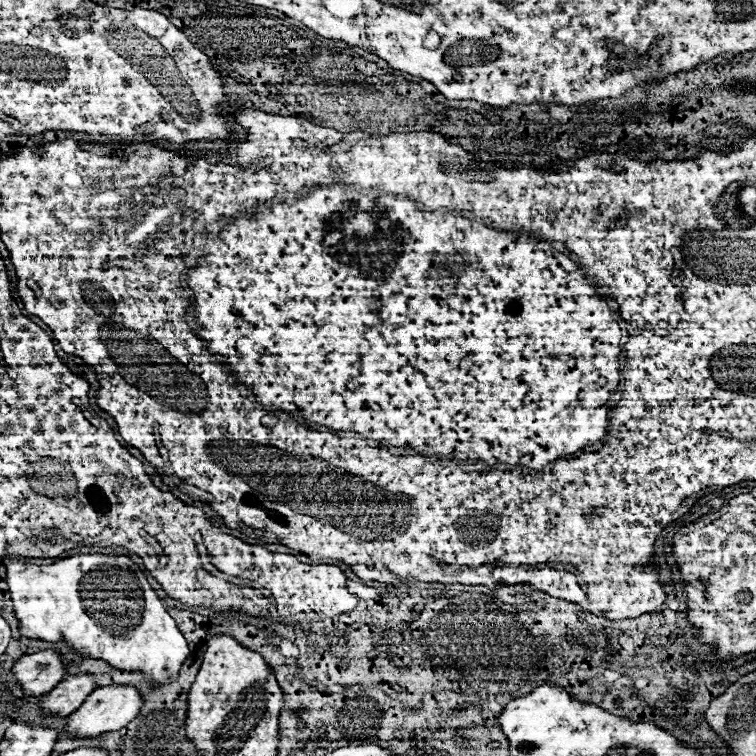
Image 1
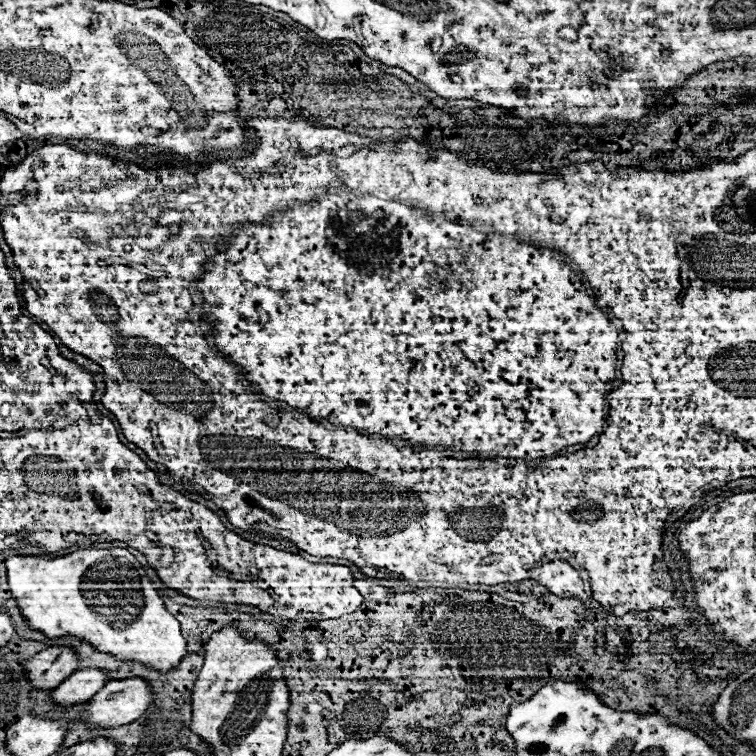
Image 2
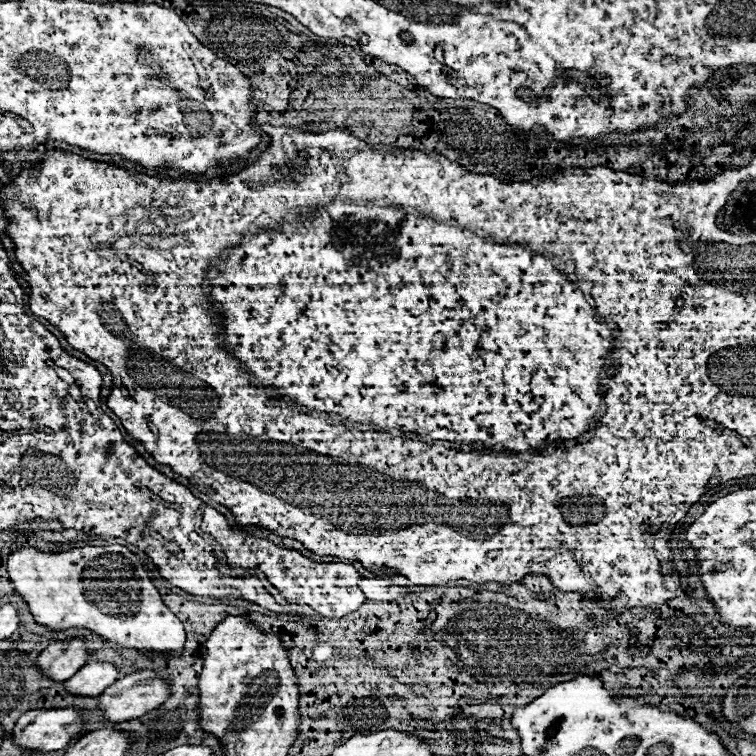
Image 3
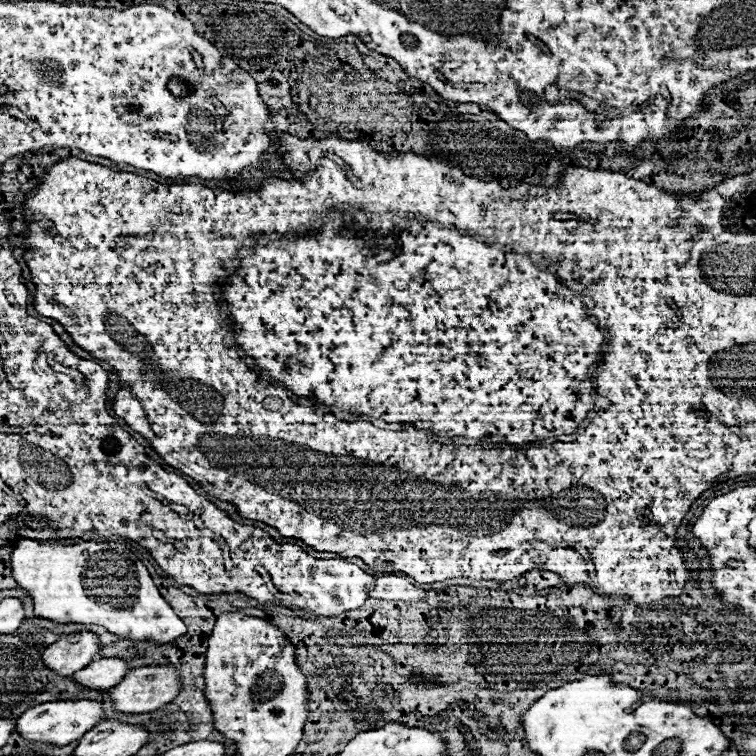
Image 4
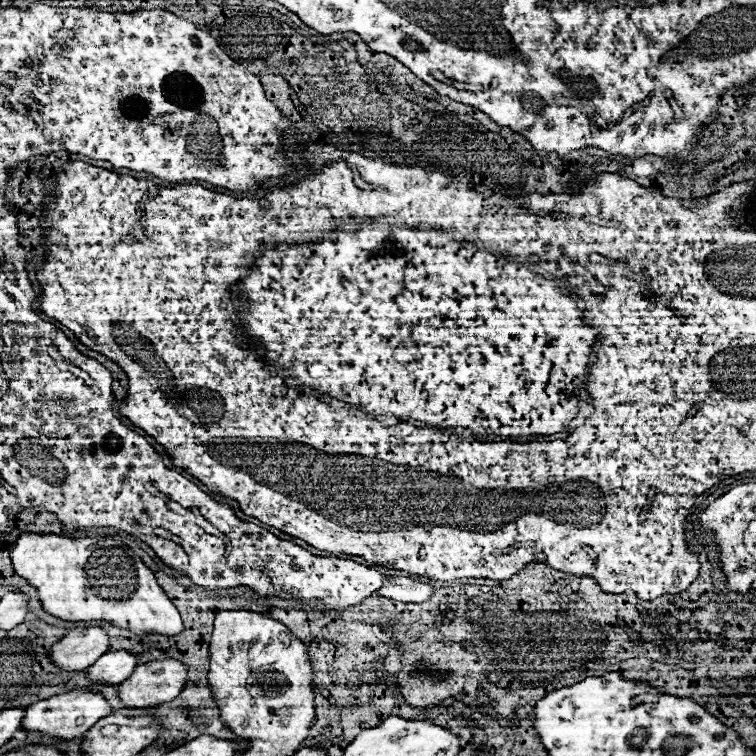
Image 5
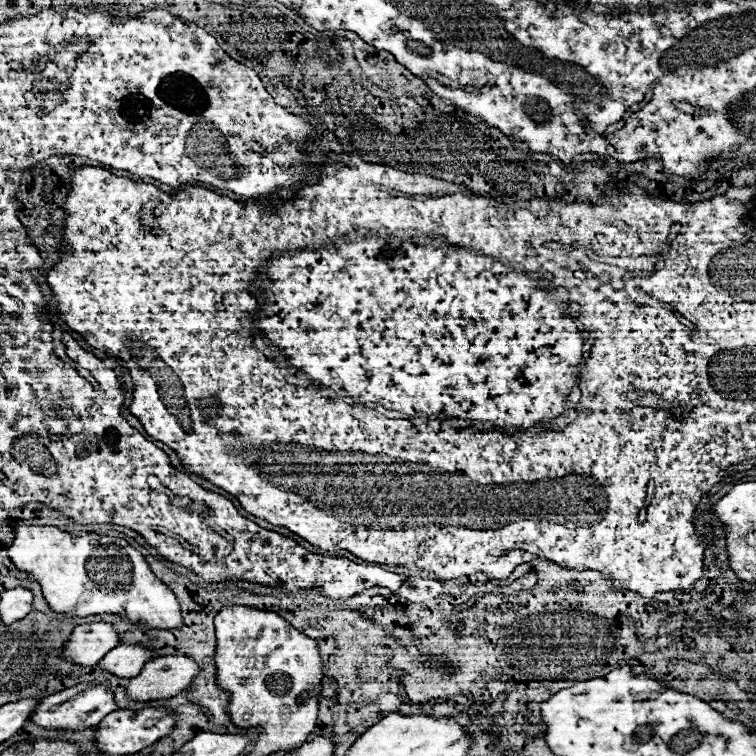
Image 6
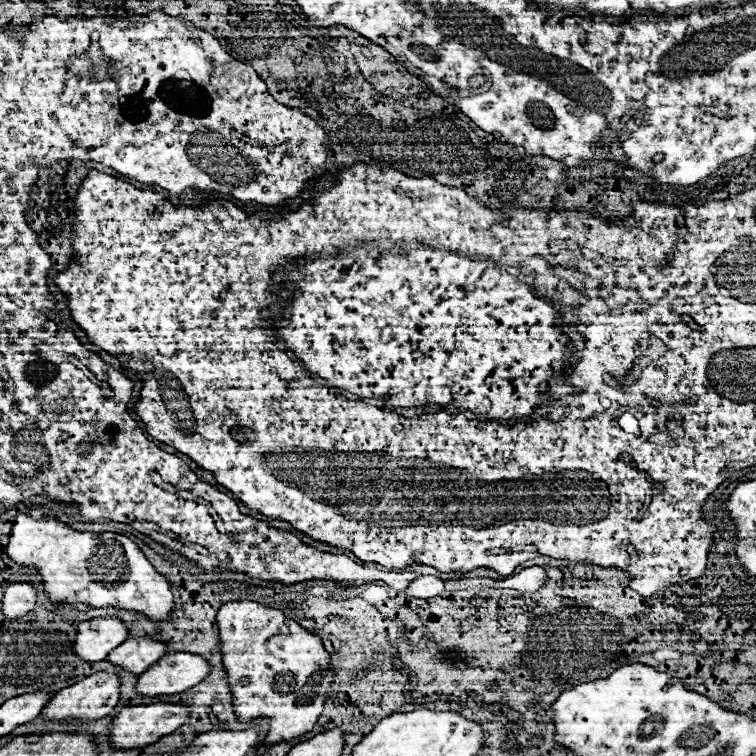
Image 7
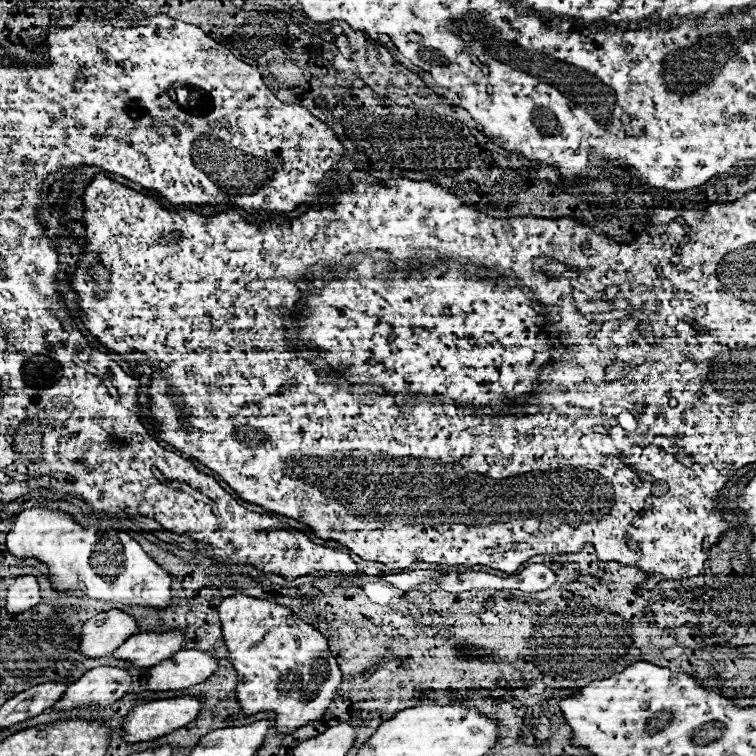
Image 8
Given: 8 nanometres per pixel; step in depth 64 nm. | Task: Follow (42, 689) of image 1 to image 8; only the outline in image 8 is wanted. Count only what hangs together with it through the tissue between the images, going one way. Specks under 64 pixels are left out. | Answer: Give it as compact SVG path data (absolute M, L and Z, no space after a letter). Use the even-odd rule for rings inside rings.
M122 610L100 612L82 626L82 652L88 658L102 658L112 654L128 636L138 632L138 624Z

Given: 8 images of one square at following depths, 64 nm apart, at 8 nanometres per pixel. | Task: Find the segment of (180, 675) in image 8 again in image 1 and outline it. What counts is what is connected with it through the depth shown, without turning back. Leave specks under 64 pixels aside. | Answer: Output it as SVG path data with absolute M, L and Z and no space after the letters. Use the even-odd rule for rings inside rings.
M112 684L112 686L102 686L96 688L88 700L68 716L68 734L70 736L78 736L78 738L90 738L90 736L98 736L104 732L114 732L124 728L124 724L132 722L138 714L140 708L144 704L144 698L140 694L140 690L136 686L126 686L126 684Z

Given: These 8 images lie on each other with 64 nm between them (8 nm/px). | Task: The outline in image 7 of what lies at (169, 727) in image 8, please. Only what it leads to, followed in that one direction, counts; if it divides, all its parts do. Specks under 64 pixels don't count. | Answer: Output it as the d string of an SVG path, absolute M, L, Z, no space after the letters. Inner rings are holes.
M150 704L150 706L126 706L110 724L110 742L116 748L142 748L162 736L176 732L190 718L190 708L184 704Z

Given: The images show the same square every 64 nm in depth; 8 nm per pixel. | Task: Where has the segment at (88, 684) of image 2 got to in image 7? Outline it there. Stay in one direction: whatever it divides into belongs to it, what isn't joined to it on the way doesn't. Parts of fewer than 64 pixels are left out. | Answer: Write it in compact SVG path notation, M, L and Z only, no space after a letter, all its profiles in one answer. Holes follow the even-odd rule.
M142 636L142 638L128 638L120 646L116 646L106 656L106 660L116 666L122 666L134 674L142 674L146 668L156 664L156 660L160 660L160 656L166 656L166 654L168 654L166 642L158 642L148 636Z

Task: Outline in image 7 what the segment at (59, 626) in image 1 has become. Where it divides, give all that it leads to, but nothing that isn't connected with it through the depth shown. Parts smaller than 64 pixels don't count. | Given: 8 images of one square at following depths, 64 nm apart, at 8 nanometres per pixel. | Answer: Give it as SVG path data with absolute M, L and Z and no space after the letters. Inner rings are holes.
M18 514L6 546L8 556L20 566L36 566L42 574L44 590L50 602L68 602L72 606L118 606L136 610L150 620L168 620L174 608L170 582L158 574L144 552L126 536L114 532L78 532L54 518L34 520L30 514Z

